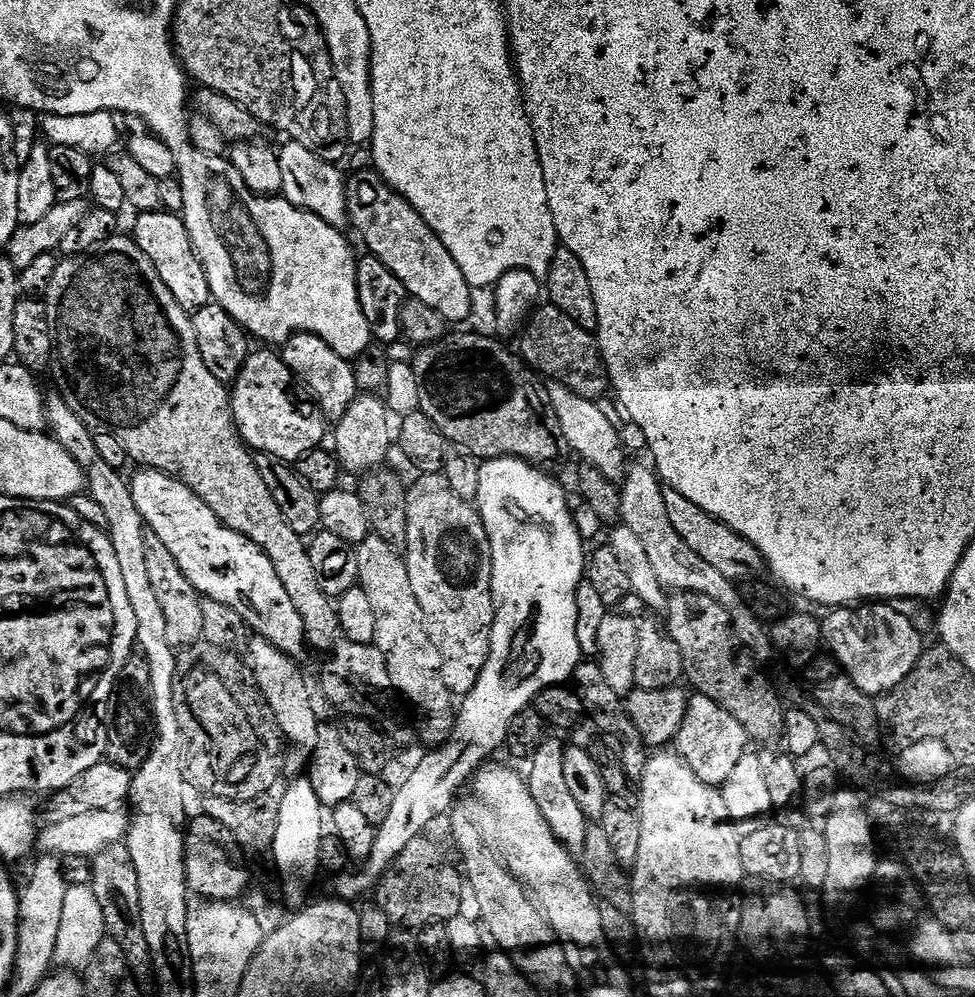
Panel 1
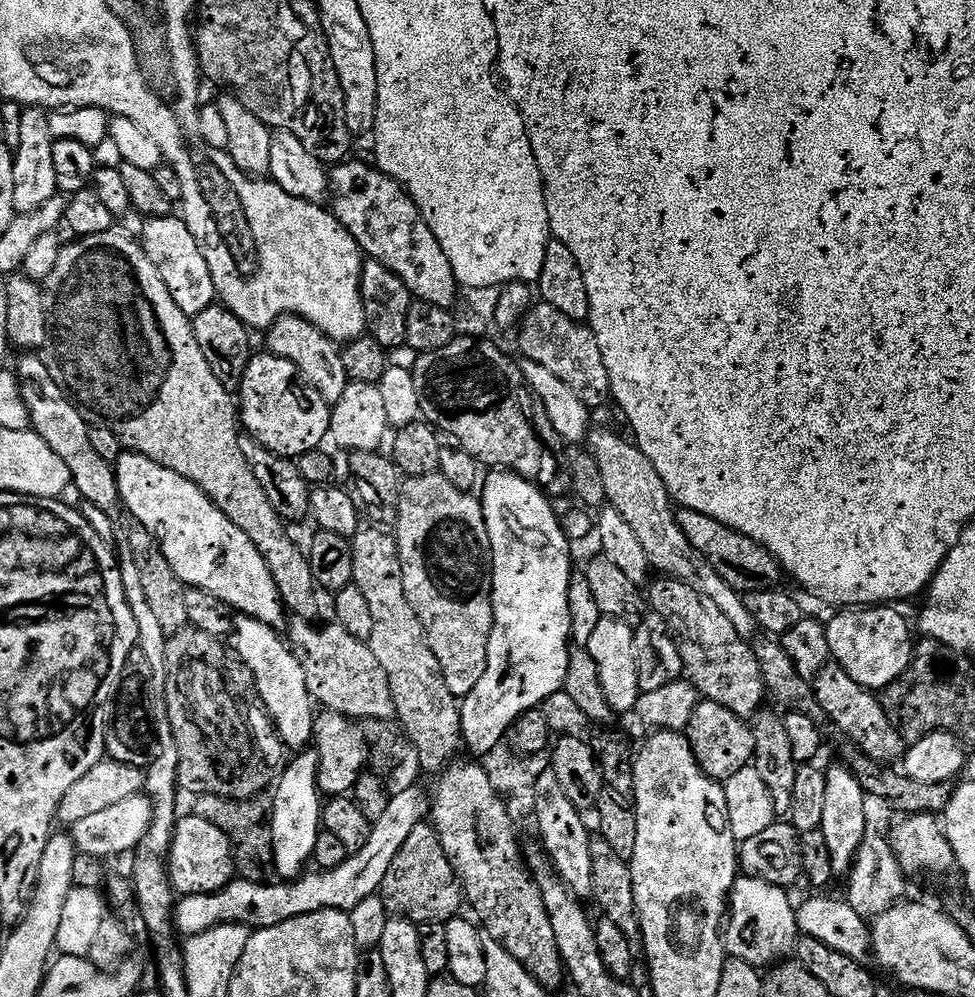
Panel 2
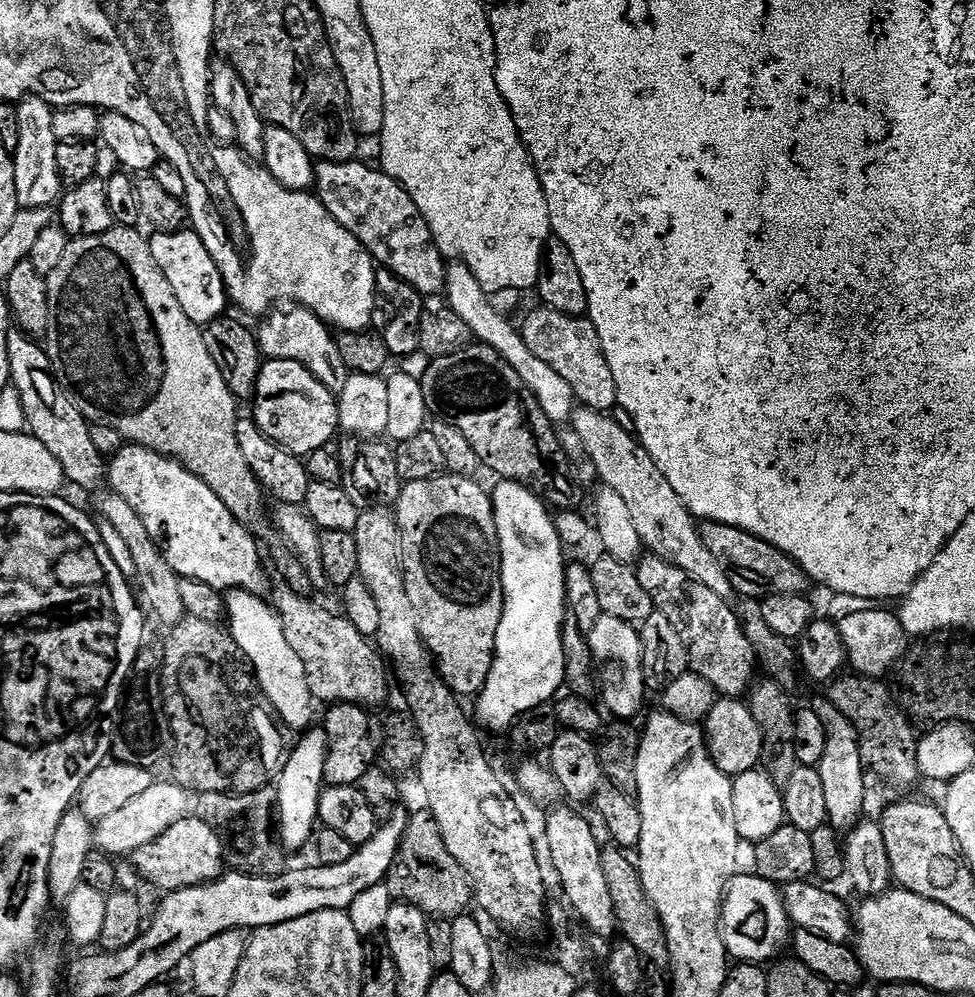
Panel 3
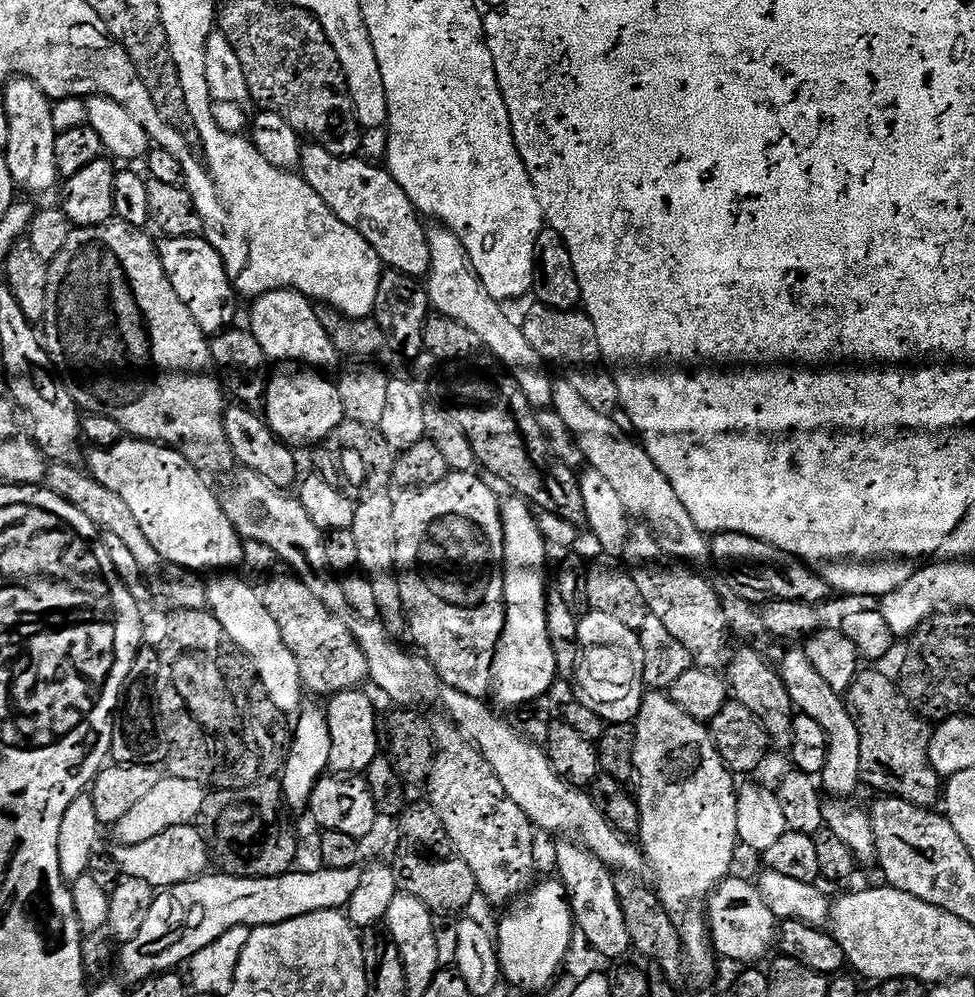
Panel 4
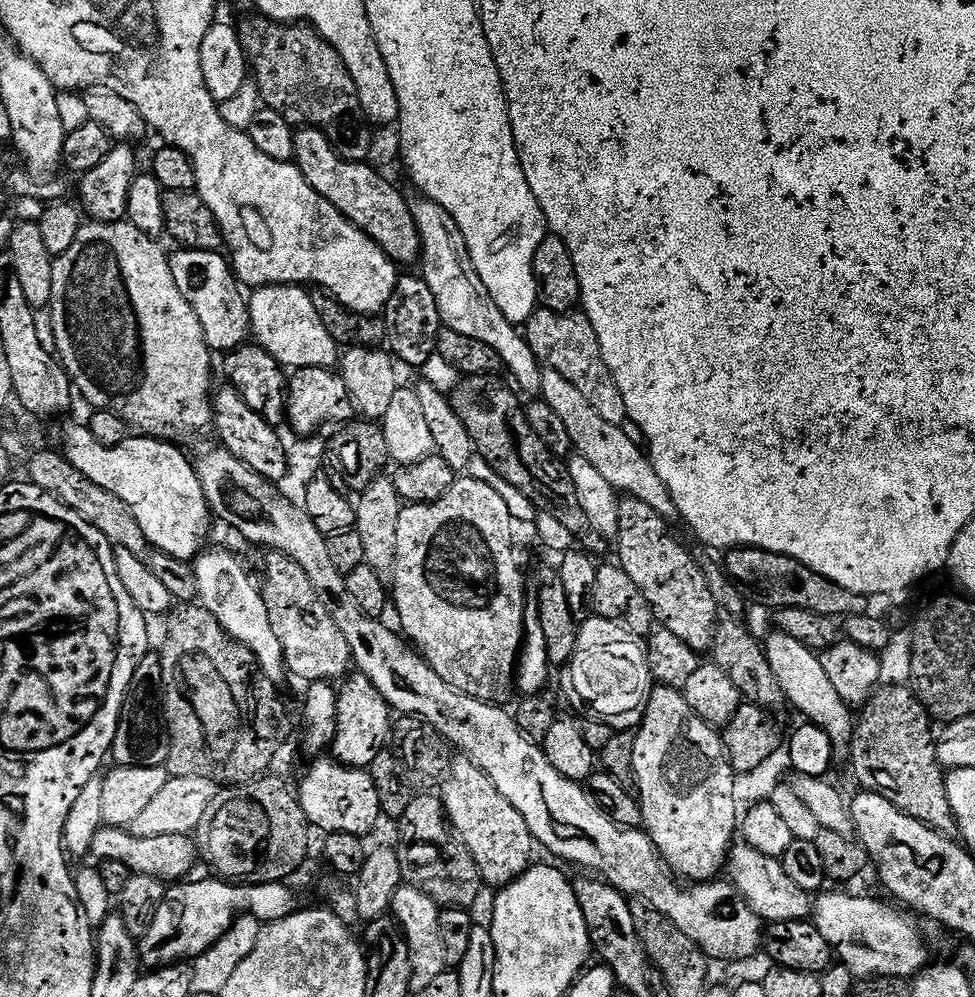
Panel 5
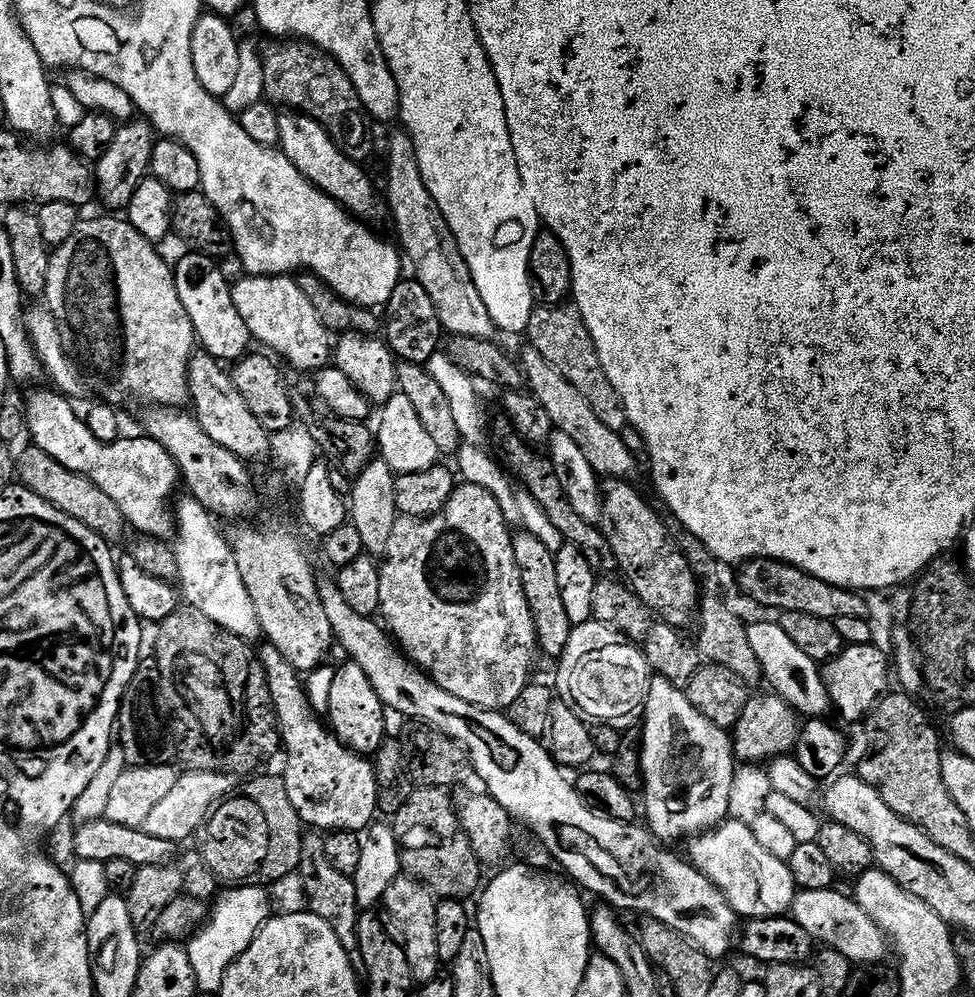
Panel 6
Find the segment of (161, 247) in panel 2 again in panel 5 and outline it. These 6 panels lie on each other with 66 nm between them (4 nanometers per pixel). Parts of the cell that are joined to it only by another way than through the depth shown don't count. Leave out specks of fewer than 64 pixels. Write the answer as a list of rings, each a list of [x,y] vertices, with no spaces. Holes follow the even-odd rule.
[[[185,248],[176,250],[176,253],[173,251],[170,263],[174,282],[178,282],[178,290],[182,290],[182,298],[186,298],[194,314],[198,314],[198,322],[202,324],[202,334],[209,349],[216,354],[227,354],[249,339],[250,325],[248,305],[245,297],[240,297],[241,289],[237,287],[236,274],[232,271],[231,263],[220,255],[219,251]]]

